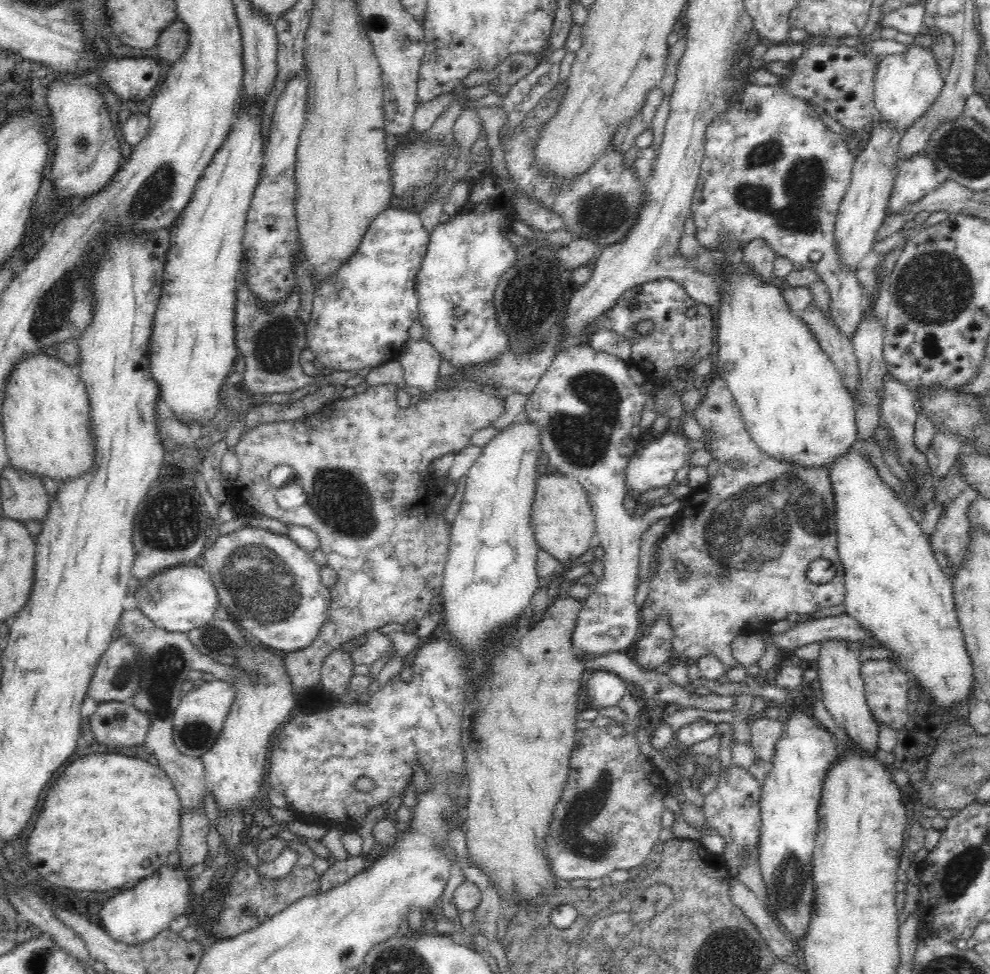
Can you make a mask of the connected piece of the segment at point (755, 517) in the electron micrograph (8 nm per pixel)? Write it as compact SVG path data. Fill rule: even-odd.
M716 377L706 390L706 395L696 408L695 417L698 425L706 433L712 431L714 433L713 440L708 440L710 445L710 452L713 458L718 461L717 474L708 481L704 487L700 489L693 489L690 494L682 498L682 510L678 511L672 518L671 525L665 530L661 538L654 544L654 551L652 552L652 560L656 560L656 571L652 574L649 582L649 593L643 606L640 608L641 633L648 630L650 622L656 618L669 618L674 638L672 640L672 647L677 657L682 659L698 658L702 654L715 654L720 662L726 667L735 667L737 661L731 653L731 643L742 632L758 632L758 624L765 624L765 622L774 622L780 619L785 619L787 614L795 612L796 614L807 614L821 610L828 606L838 606L842 604L845 598L844 594L844 569L842 563L835 551L835 532L834 524L836 524L835 503L833 498L832 485L830 485L830 477L828 470L824 468L808 468L795 462L786 462L786 460L776 460L770 455L762 452L760 448L752 441L746 429L743 416L741 414L738 404L735 402L734 396L727 388L726 382L721 377ZM820 557L826 559L834 565L836 574L832 576L832 580L824 582L824 584L814 584L808 580L806 571L808 565ZM674 560L679 560L680 563L686 565L684 572L679 572L674 566Z

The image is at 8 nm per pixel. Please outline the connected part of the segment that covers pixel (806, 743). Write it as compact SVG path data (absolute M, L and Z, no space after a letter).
M792 705L793 711L783 722L783 733L775 746L775 755L771 760L772 769L761 783L761 824L757 845L757 862L766 886L766 907L772 918L779 922L782 929L794 942L804 939L810 926L814 909L815 887L813 882L813 853L817 834L817 810L820 804L822 780L831 767L832 760L840 754L832 742L830 732L814 727L812 717Z

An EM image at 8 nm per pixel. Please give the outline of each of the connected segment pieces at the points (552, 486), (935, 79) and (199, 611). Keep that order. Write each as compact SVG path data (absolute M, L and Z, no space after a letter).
M552 470L536 479L536 496L531 514L531 527L540 549L558 559L558 564L572 568L577 558L584 557L595 534L595 517L584 487L572 476Z
M912 43L904 52L879 56L874 68L872 96L881 120L895 124L896 128L905 132L938 98L942 86L944 86L943 76L938 71L931 49Z
M176 565L148 578L134 594L136 608L141 610L156 626L168 632L187 633L208 624L218 610L219 598L211 574L202 566Z

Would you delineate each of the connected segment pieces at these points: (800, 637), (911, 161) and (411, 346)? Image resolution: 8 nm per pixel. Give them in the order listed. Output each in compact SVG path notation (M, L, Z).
M845 612L818 620L798 622L794 628L774 635L774 643L778 648L792 650L827 639L842 640L851 644L868 638L872 638L872 635L862 628L855 618L848 616Z
M922 148L915 156L910 156L906 161L898 163L897 167L899 171L894 179L887 214L900 212L907 204L924 198L940 184L936 175L942 168L938 168L928 157L927 148Z
M426 339L406 341L398 360L404 368L407 386L420 389L421 396L439 390L439 366L443 359Z

